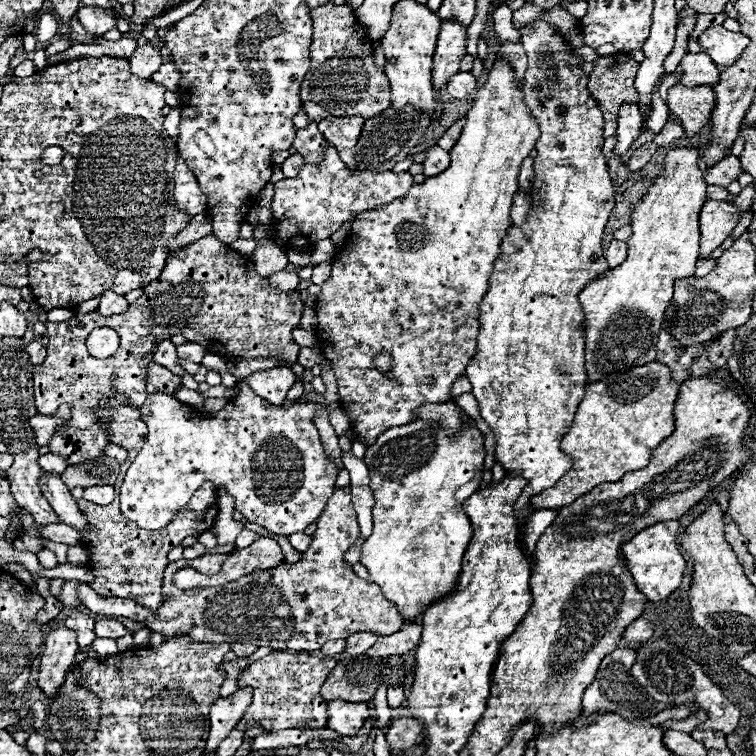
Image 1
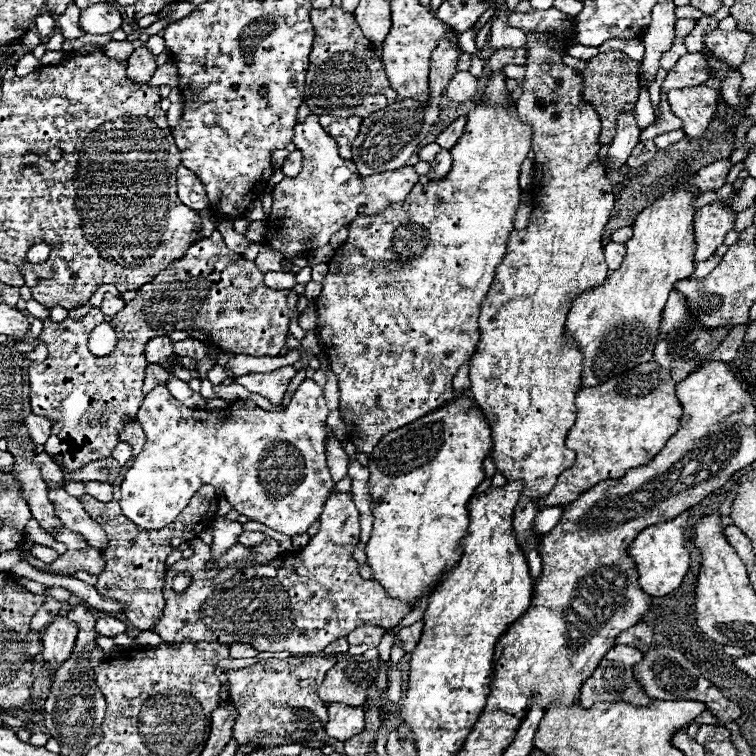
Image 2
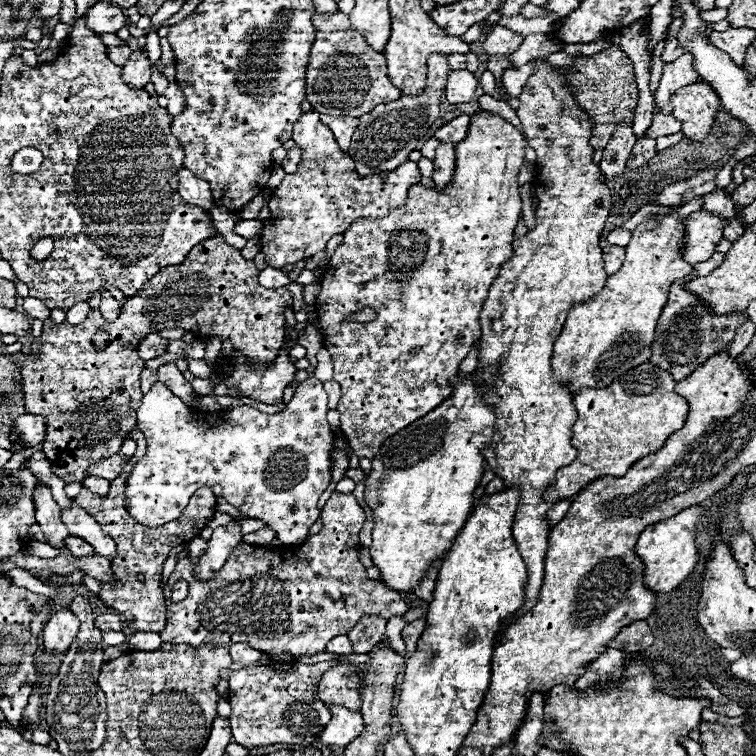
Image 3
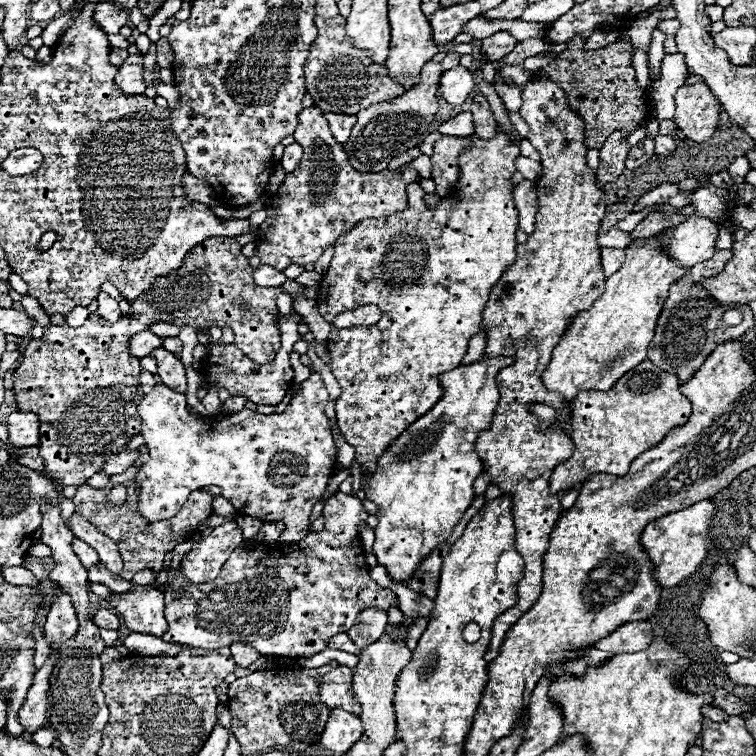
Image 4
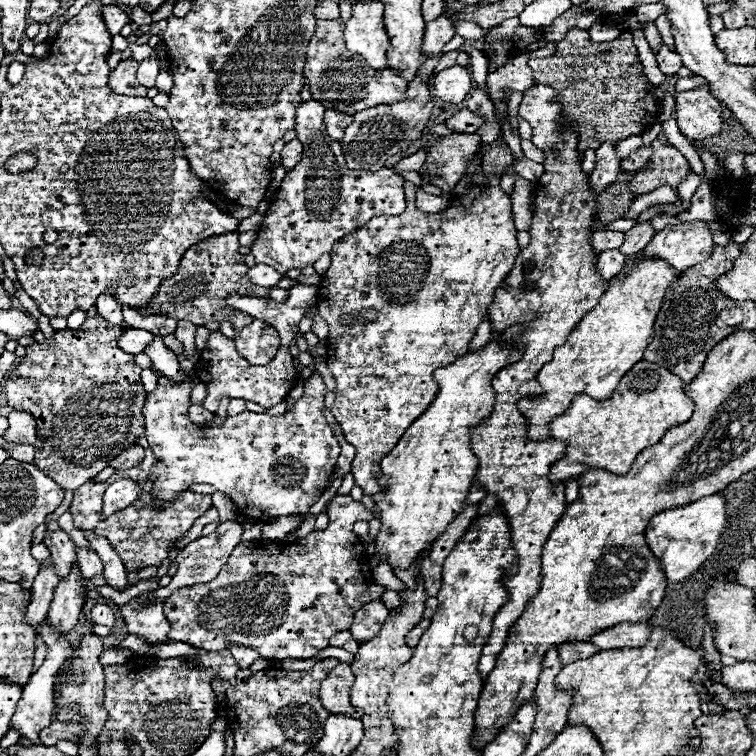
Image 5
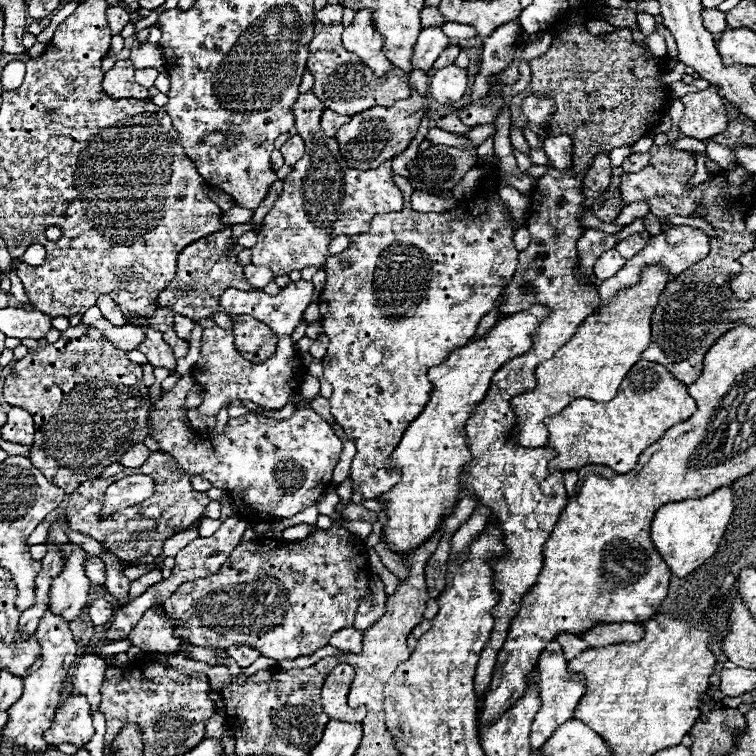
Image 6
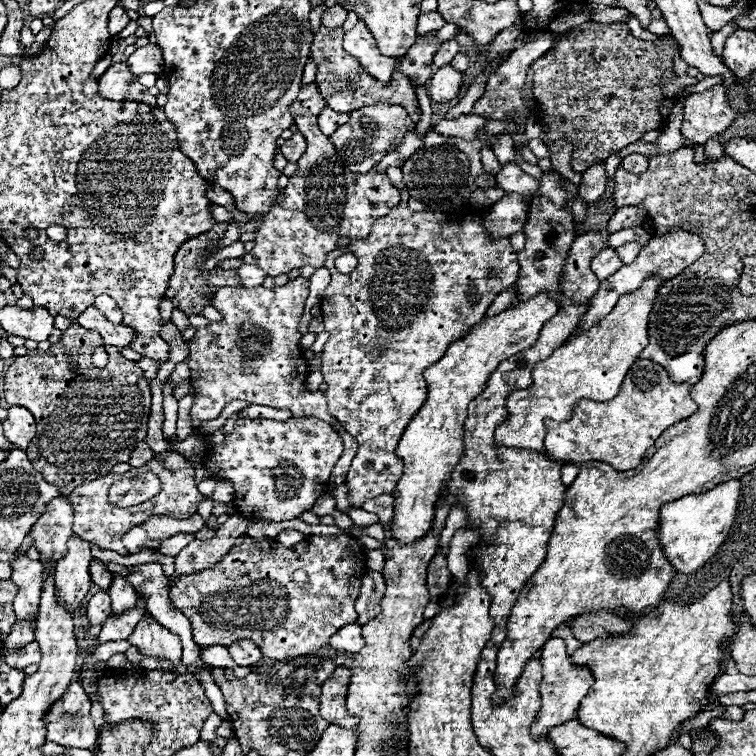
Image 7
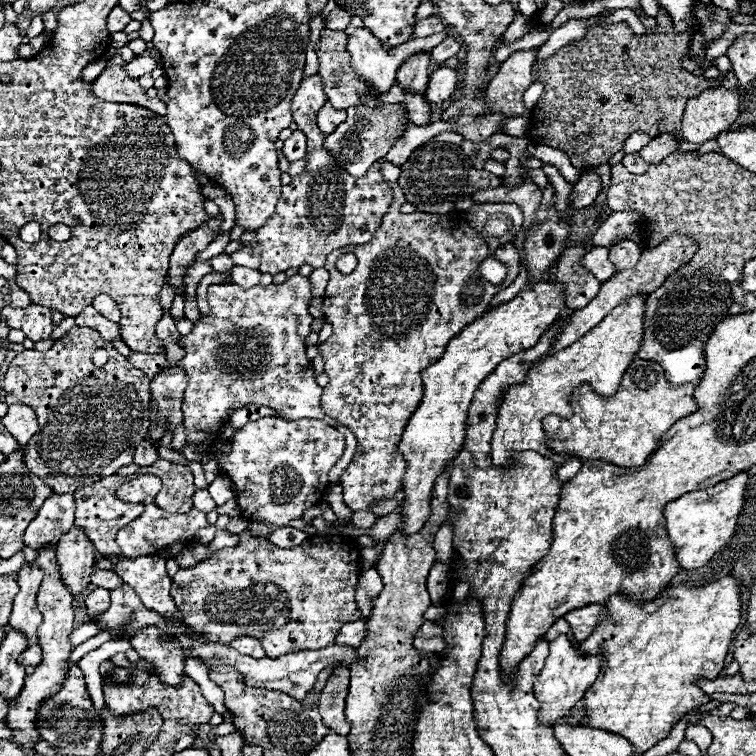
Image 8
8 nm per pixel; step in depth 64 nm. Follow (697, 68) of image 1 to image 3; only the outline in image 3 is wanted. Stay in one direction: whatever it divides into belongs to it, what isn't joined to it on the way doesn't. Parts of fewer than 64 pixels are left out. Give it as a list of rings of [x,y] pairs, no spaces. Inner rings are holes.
[[[686,52],[678,60],[674,60],[672,64],[664,66],[664,74],[662,74],[660,86],[658,86],[656,94],[654,94],[656,106],[666,106],[670,102],[670,96],[678,88],[694,84],[694,82],[700,82],[700,76],[694,70],[694,56]]]

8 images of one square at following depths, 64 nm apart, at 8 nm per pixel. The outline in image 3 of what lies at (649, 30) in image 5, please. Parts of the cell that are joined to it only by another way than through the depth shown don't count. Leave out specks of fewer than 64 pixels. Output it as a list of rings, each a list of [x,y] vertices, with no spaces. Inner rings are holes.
[[[656,46],[654,58],[652,58],[652,68],[650,68],[650,90],[652,90],[652,94],[658,90],[658,82],[660,82],[660,76],[664,72],[664,64],[660,60],[662,50],[664,50],[664,46]]]

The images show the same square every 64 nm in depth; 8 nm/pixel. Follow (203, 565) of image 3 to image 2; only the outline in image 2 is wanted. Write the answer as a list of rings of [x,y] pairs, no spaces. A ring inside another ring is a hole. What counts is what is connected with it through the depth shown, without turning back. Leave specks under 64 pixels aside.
[[[218,518],[214,522],[214,544],[212,544],[212,554],[214,558],[220,558],[222,552],[226,552],[230,546],[234,546],[238,542],[238,536],[242,534],[242,524],[240,522],[232,522],[226,518]]]

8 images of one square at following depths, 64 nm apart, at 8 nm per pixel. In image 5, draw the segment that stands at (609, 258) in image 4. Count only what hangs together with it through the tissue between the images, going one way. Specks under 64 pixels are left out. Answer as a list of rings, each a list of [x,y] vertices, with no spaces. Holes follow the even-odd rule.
[[[604,250],[598,254],[598,272],[604,280],[610,280],[624,266],[626,256],[620,250]]]

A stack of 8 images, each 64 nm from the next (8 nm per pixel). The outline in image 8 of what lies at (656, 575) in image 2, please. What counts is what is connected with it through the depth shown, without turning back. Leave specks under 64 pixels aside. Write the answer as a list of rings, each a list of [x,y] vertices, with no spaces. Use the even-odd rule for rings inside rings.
[[[746,472],[736,474],[726,482],[720,482],[706,490],[684,494],[680,496],[680,500],[668,502],[664,506],[666,532],[670,538],[670,544],[676,550],[676,560],[682,570],[694,570],[704,566],[730,540],[742,508],[746,478],[748,478]]]

